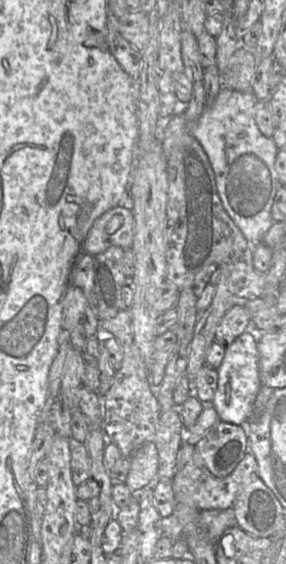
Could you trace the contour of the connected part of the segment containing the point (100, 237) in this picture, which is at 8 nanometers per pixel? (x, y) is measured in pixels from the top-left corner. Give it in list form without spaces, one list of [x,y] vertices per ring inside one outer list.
[[[115,206],[94,221],[83,241],[82,249],[93,256],[111,246],[131,249],[134,225],[133,211],[123,206]]]

